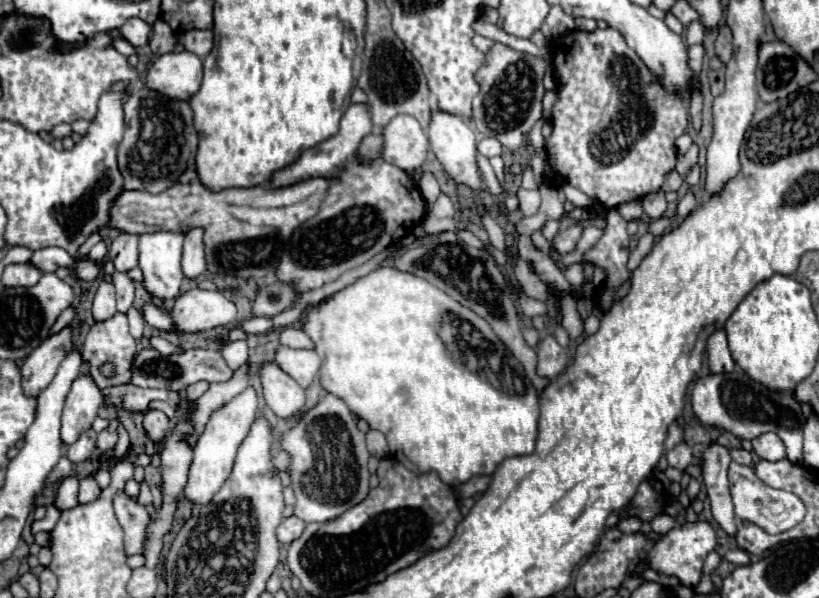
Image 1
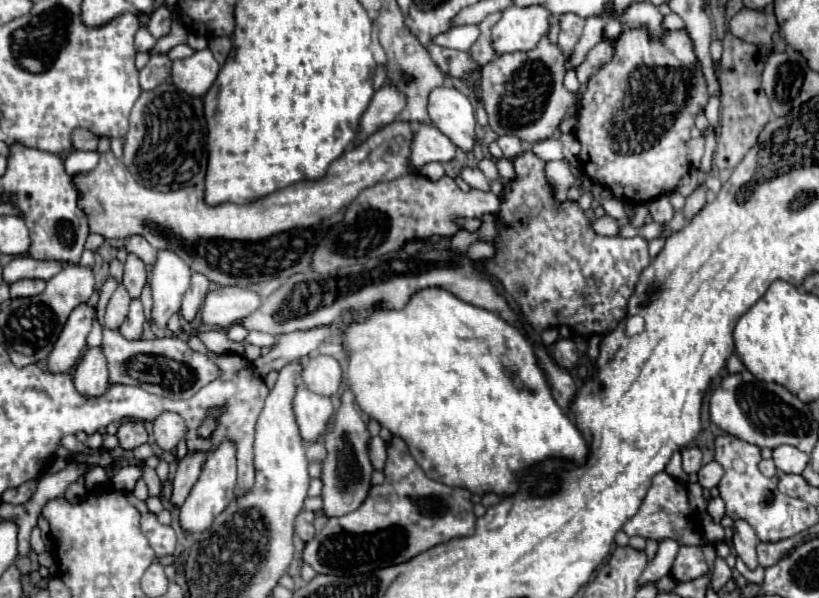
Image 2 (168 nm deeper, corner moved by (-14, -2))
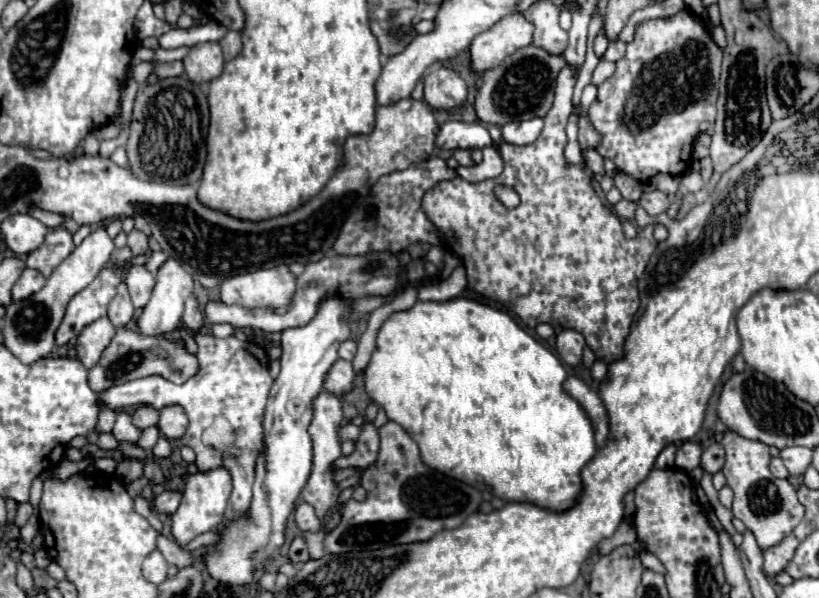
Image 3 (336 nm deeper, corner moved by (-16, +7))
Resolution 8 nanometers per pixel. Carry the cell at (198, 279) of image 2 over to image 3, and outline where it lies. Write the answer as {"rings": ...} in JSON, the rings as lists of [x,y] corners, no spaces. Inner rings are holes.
{"rings":[[[194,295],[186,301],[186,309],[184,309],[184,325],[186,325],[194,335],[198,335],[198,333],[204,329],[202,307],[200,307],[200,303],[196,301]]]}

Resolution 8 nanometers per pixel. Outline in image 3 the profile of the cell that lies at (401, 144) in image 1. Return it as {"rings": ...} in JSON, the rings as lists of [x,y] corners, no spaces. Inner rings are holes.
{"rings":[[[446,121],[438,127],[436,145],[442,149],[484,149],[492,145],[486,125],[480,121],[466,123],[466,121]]]}

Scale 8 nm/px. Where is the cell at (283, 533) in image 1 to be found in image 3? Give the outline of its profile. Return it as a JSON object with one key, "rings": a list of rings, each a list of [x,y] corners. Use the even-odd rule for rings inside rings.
{"rings":[[[304,501],[296,507],[294,517],[296,517],[296,525],[300,531],[318,531],[320,529],[320,521],[316,517],[316,511],[312,509],[312,505],[308,505]]]}

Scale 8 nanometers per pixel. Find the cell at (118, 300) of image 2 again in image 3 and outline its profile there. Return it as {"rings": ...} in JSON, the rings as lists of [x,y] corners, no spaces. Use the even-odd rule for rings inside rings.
{"rings":[[[120,283],[116,297],[108,305],[108,319],[112,321],[114,327],[124,327],[132,317],[134,317],[134,305],[130,301],[126,285]]]}

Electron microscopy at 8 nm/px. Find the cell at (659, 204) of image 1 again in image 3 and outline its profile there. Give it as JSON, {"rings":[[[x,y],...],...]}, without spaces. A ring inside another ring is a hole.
{"rings":[[[648,191],[640,197],[638,205],[642,205],[646,209],[648,215],[660,215],[660,213],[666,213],[668,205],[670,205],[670,197],[662,191]]]}

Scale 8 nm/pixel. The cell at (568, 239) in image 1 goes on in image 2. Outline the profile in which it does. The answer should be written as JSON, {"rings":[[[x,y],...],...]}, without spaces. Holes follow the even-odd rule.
{"rings":[[[610,216],[598,218],[598,220],[592,224],[592,228],[594,228],[594,232],[600,234],[600,236],[616,236],[616,234],[618,234],[618,224],[616,224],[616,220],[610,218]]]}

